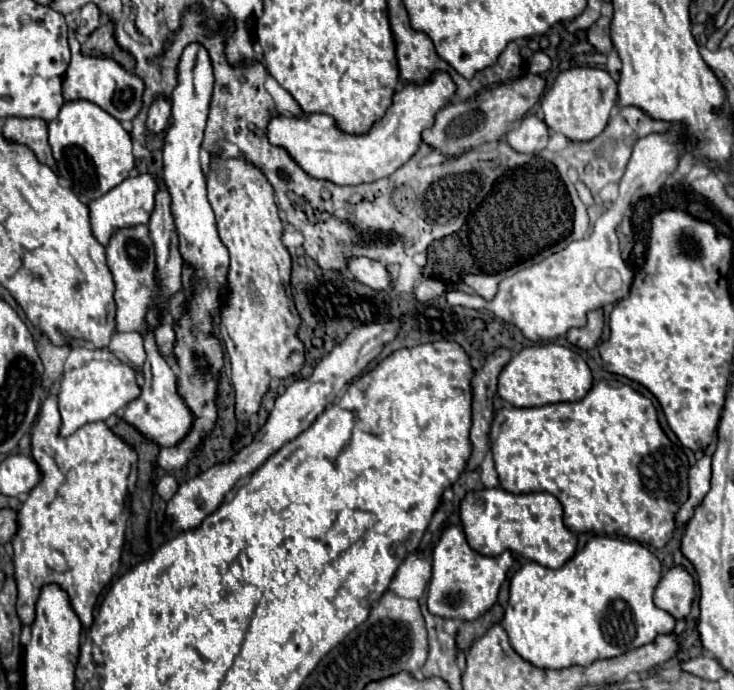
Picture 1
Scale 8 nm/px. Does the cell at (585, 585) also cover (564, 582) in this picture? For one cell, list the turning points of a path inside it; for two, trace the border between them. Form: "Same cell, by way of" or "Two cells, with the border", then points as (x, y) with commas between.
Same cell, by way of (575, 583)

